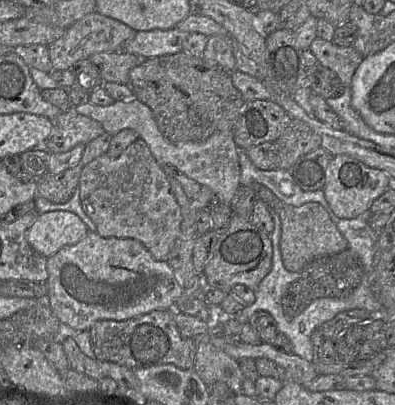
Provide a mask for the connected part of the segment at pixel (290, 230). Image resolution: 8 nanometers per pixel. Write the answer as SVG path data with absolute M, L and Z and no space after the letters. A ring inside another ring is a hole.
M252 184L249 187L257 198L273 209L280 218L280 251L283 265L288 271L302 272L315 259L337 254L348 248L347 240L320 204L311 202L294 207L280 201L269 189L261 184Z

